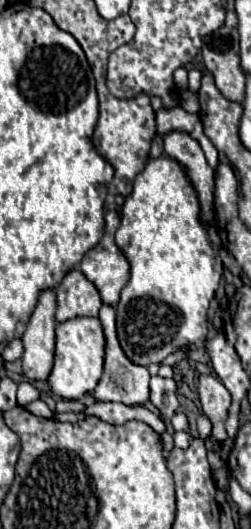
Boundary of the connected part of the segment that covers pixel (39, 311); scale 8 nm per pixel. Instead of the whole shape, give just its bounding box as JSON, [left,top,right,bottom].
[21,289,55,381]

